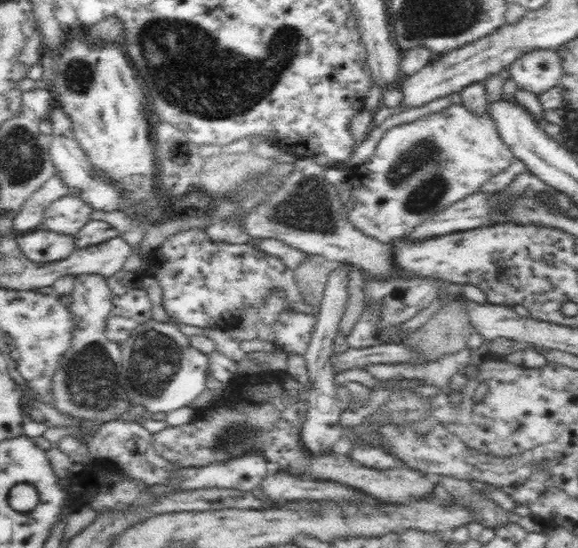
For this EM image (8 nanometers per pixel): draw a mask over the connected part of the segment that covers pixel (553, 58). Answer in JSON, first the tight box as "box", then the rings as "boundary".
{"box":[508,49,562,95],"boundary":[[[541,49],[522,54],[508,66],[517,88],[539,95],[558,86],[562,76],[561,57],[555,49]]]}

